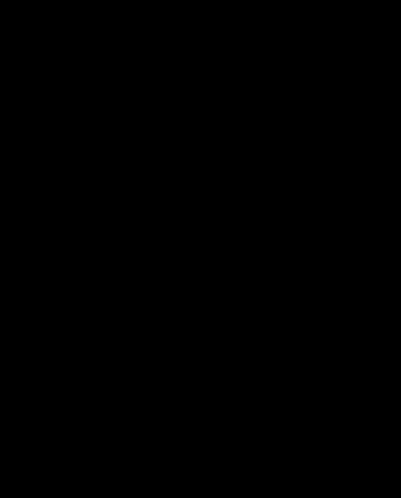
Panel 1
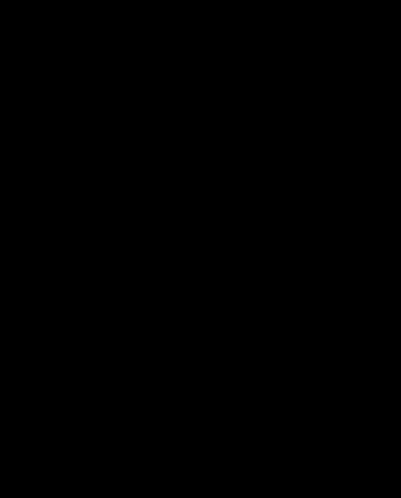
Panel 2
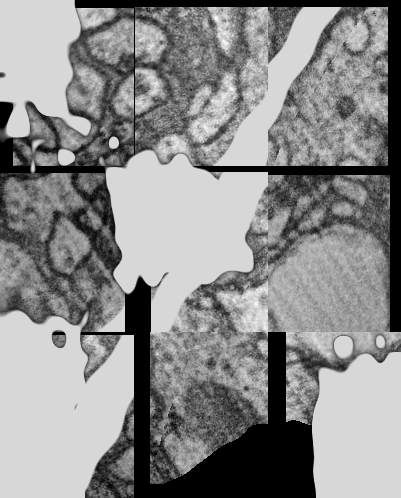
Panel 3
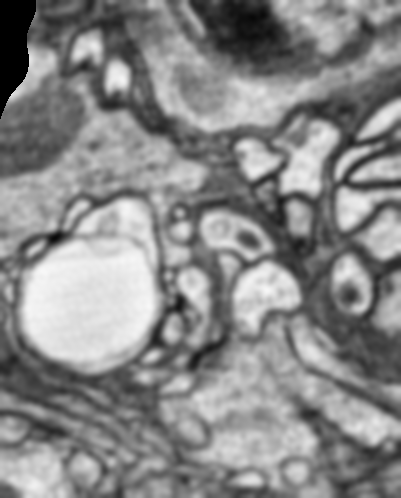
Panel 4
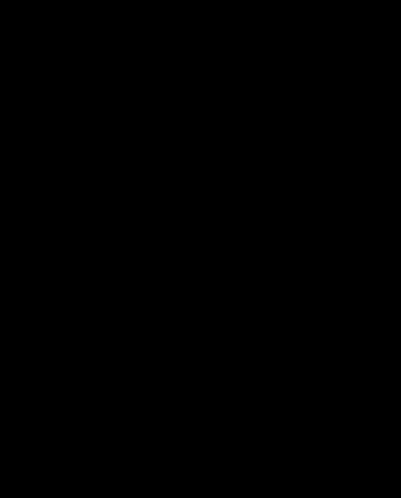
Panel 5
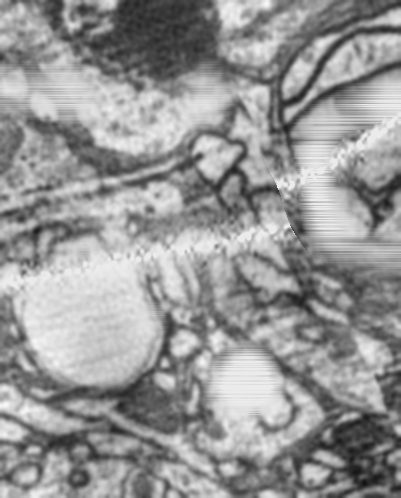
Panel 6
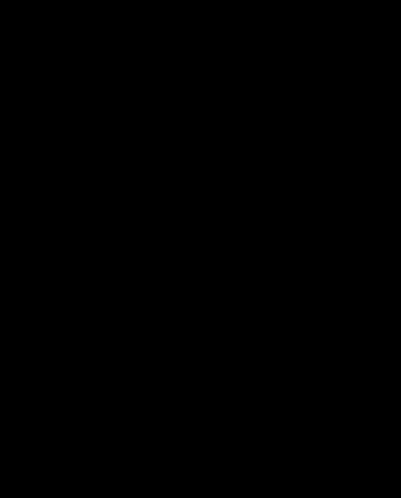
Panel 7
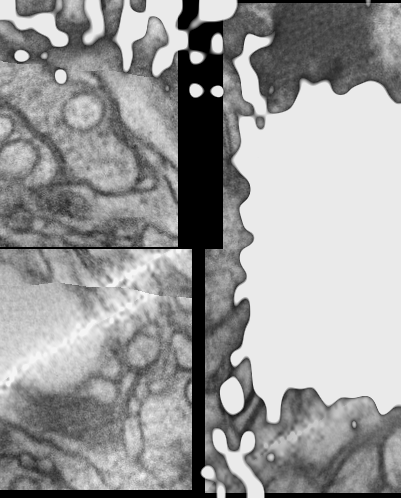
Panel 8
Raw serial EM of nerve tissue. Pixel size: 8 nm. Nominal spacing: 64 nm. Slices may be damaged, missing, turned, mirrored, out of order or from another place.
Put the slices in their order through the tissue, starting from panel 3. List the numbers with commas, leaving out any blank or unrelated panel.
3, 4, 6, 8

